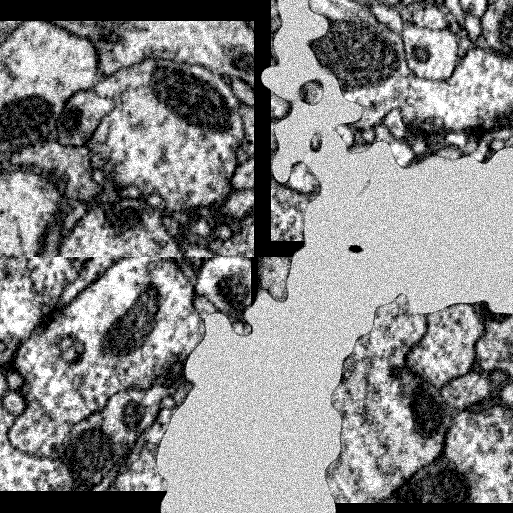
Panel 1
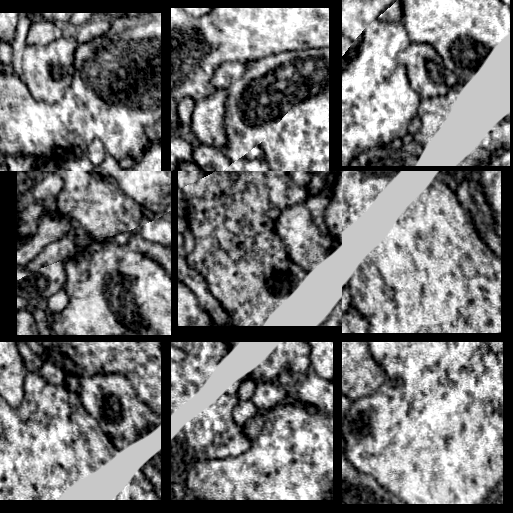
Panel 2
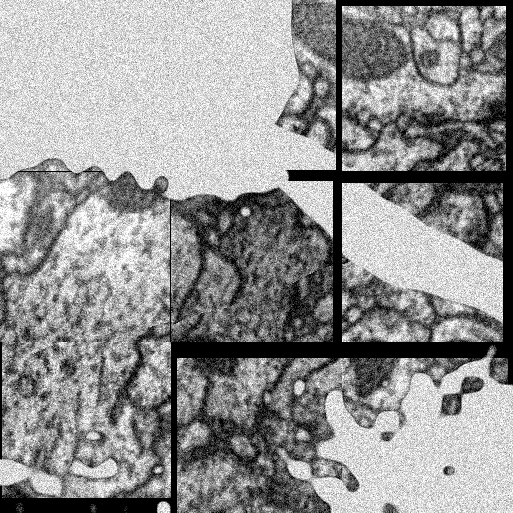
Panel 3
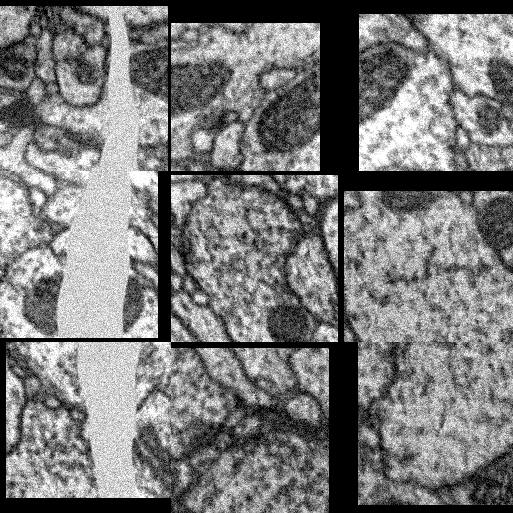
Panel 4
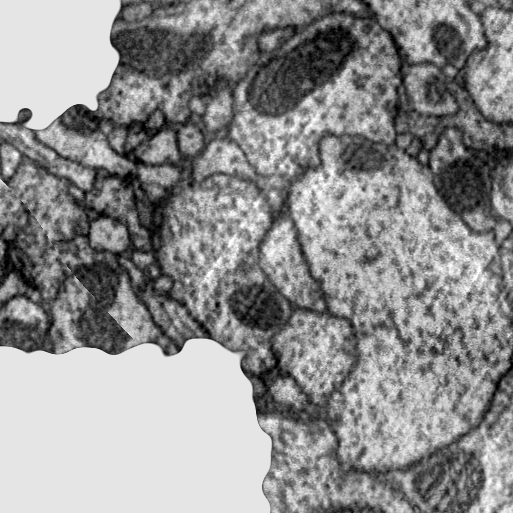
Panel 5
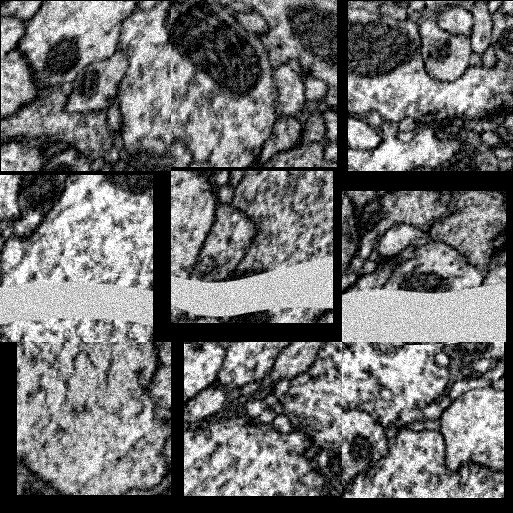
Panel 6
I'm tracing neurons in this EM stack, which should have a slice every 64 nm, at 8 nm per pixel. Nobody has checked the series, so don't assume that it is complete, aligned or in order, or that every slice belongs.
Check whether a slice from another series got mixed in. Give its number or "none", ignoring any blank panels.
none

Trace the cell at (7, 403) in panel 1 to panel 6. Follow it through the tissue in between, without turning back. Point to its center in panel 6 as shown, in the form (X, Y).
(280, 424)

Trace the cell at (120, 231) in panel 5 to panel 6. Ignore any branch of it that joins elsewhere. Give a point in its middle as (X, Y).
(402, 236)

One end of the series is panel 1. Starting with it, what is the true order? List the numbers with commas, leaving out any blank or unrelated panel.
1, 2, 3, 6, 4, 5

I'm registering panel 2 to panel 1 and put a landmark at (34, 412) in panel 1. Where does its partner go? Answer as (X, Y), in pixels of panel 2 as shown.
(226, 416)

